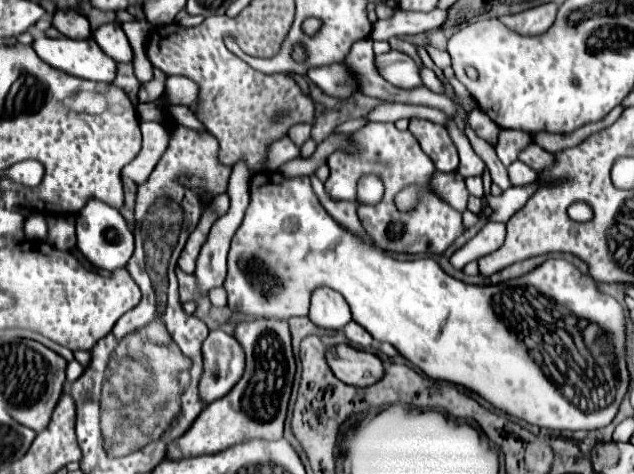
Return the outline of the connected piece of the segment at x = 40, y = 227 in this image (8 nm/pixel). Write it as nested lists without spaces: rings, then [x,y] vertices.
[[[41,215],[27,217],[25,223],[23,223],[23,229],[25,229],[27,239],[39,239],[39,241],[47,239],[47,223]]]

